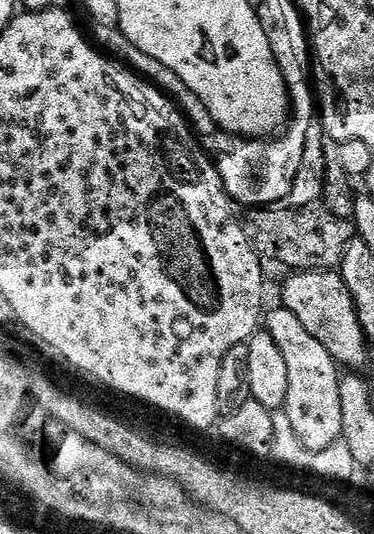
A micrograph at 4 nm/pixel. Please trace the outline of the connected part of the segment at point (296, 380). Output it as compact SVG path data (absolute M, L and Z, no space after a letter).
M275 307L274 313L264 320L265 331L272 334L280 354L284 354L284 363L288 366L288 398L285 412L296 438L309 451L327 450L334 442L342 438L343 415L340 414L340 364L334 360L330 348L320 346L292 310Z

